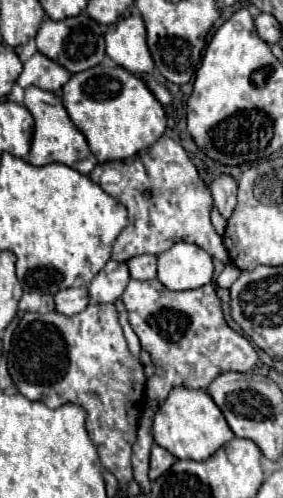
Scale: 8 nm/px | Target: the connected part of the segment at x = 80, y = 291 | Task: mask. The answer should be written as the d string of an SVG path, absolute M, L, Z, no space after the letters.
M79 286L79 288L65 288L61 292L55 294L55 310L65 314L65 316L73 316L81 310L85 310L85 306L89 304L89 292L87 286Z

